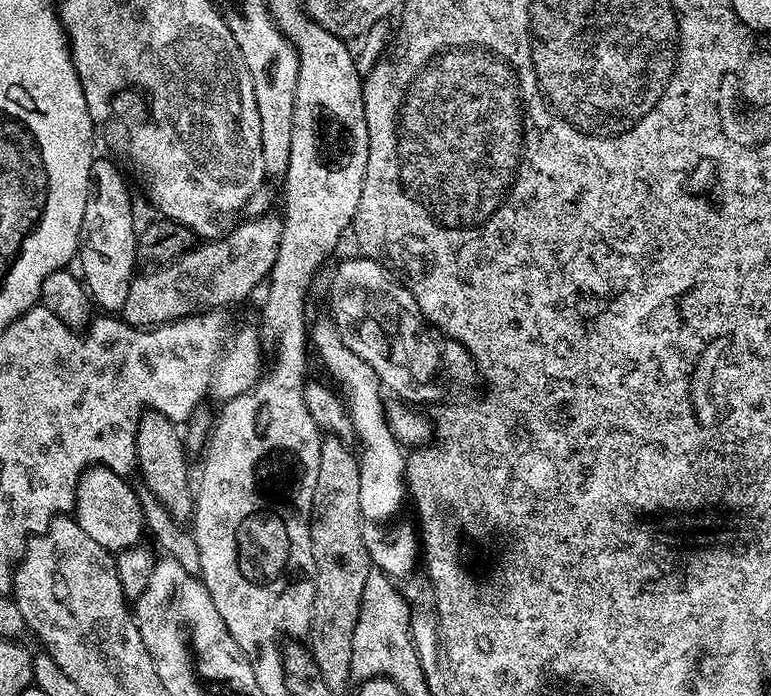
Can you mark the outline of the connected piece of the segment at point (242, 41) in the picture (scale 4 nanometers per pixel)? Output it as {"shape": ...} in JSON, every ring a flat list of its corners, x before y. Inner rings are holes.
{"shape":[[267,10,227,13,228,29,242,50,242,58,254,82,258,118,262,118,262,162,269,177,283,177,290,166,290,134,294,130,294,98,298,86,298,54,280,33]]}

